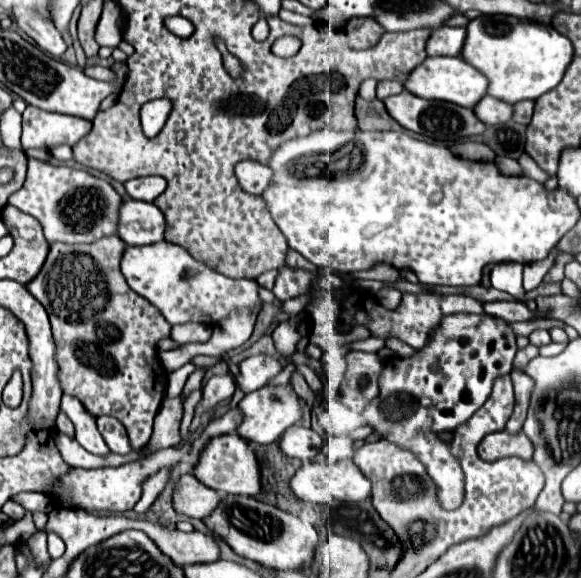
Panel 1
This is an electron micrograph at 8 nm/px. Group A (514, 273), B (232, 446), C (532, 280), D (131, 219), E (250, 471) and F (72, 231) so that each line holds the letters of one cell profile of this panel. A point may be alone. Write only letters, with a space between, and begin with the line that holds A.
A
B E
C
D
F

